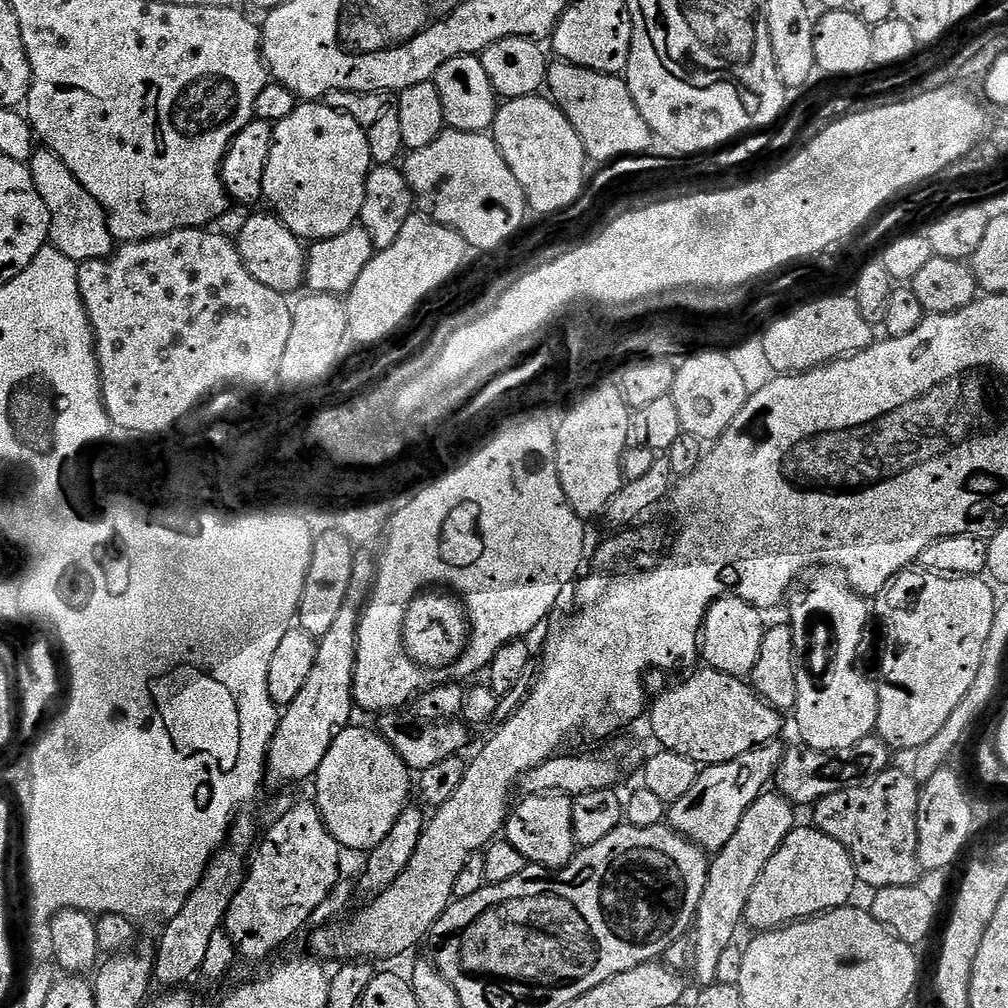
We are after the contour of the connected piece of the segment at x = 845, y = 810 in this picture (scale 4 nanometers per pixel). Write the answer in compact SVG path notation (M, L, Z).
M890 766L882 774L862 786L854 786L850 790L838 790L838 794L830 794L822 798L811 809L811 823L822 834L834 838L834 842L842 842L850 854L856 867L856 879L861 885L869 884L869 889L886 886L910 886L922 876L920 859L918 858L918 810L920 809L920 790L922 784L911 771Z

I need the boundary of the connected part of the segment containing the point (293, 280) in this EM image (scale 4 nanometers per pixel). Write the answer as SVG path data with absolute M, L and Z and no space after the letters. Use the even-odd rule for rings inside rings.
M260 210L252 212L250 222L246 222L242 234L234 237L234 243L240 252L242 262L246 270L250 270L250 274L254 274L258 282L262 282L262 286L270 286L270 290L281 294L296 291L299 293L305 287L304 271L308 261L305 241L293 234L280 221L279 216L269 214L267 211L266 213L258 211Z

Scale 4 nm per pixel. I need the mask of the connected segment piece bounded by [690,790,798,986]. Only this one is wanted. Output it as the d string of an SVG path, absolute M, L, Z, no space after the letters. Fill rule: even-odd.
M768 790L755 800L742 814L742 822L738 822L738 830L734 830L730 842L722 846L722 850L711 857L708 865L708 877L706 878L706 890L702 890L702 902L698 902L696 919L694 921L694 947L696 953L690 961L691 971L696 971L697 985L707 986L716 983L716 971L718 970L718 961L726 951L726 946L730 946L737 939L736 931L744 920L744 911L750 902L750 890L754 890L754 882L762 878L762 870L766 870L766 862L774 858L774 854L782 846L782 842L792 833L793 828L797 827L796 820L797 809L785 796L781 796L779 791Z

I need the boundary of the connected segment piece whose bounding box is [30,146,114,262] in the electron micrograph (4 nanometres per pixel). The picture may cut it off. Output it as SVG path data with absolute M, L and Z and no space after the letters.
M37 147L30 161L34 186L38 186L38 194L42 194L42 202L46 202L46 210L50 210L50 234L48 239L51 247L57 248L66 258L74 261L106 260L114 251L114 241L108 229L108 219L102 206L70 174L66 162L58 158L50 149Z

